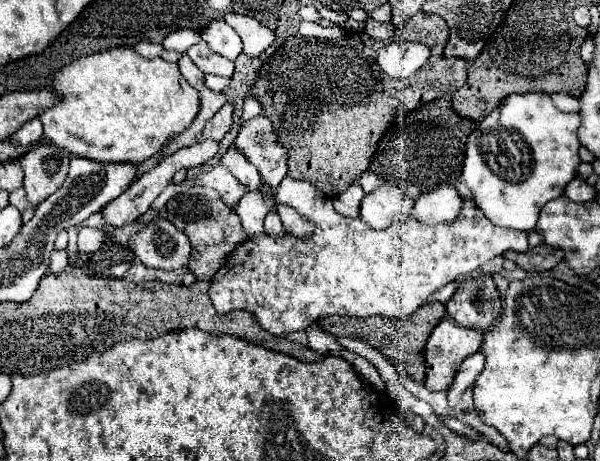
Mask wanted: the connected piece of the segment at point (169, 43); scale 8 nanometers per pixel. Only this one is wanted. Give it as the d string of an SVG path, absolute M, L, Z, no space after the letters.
M179 29L179 31L169 33L169 35L163 39L163 47L165 47L165 49L179 51L179 53L185 53L191 45L195 45L195 43L199 43L199 41L201 41L201 35L199 35L197 31Z

